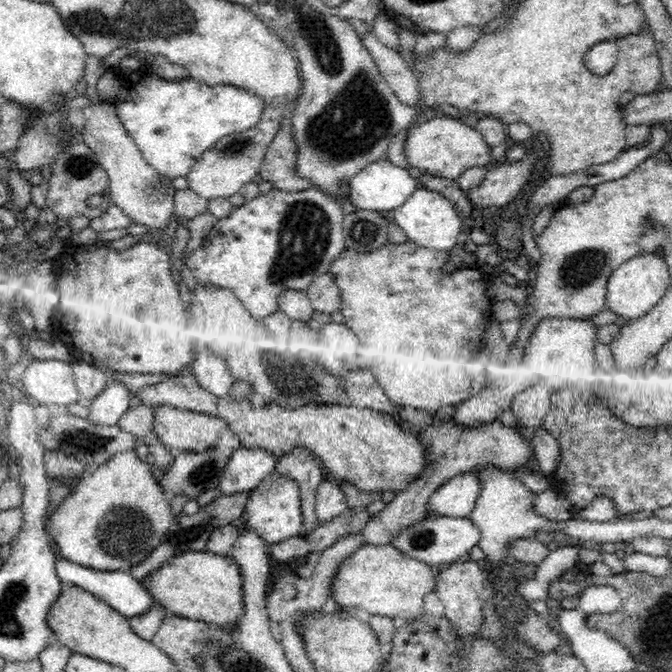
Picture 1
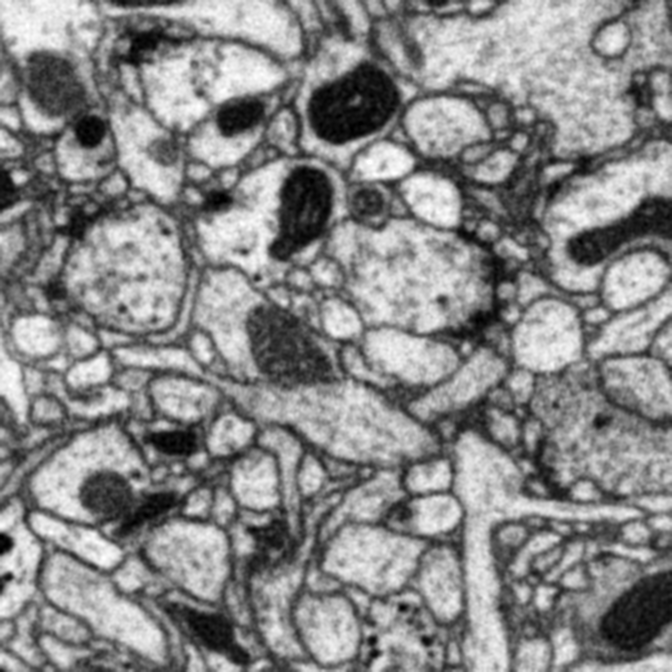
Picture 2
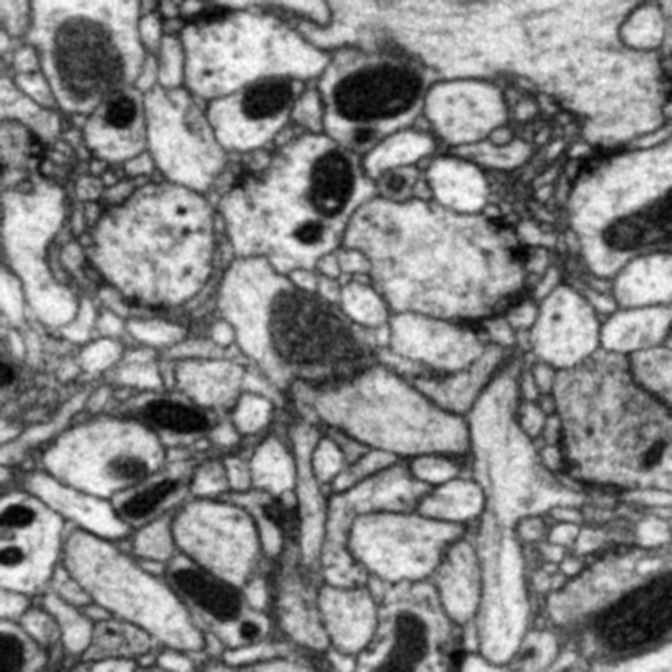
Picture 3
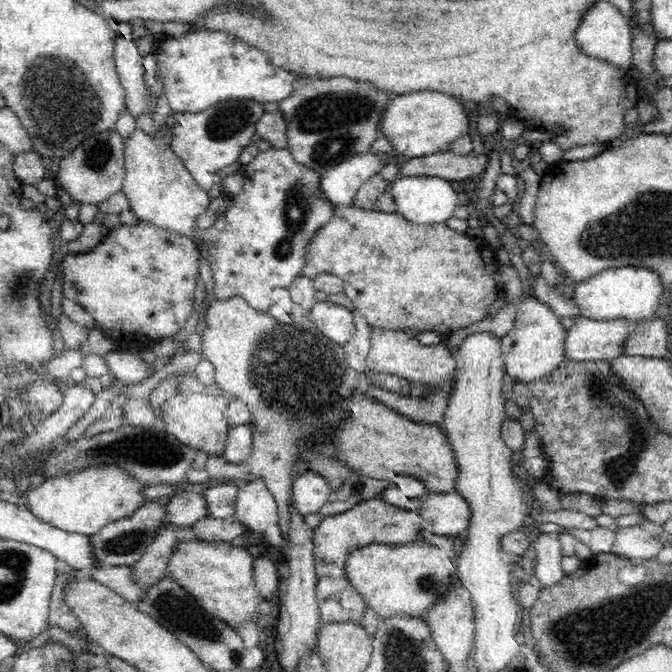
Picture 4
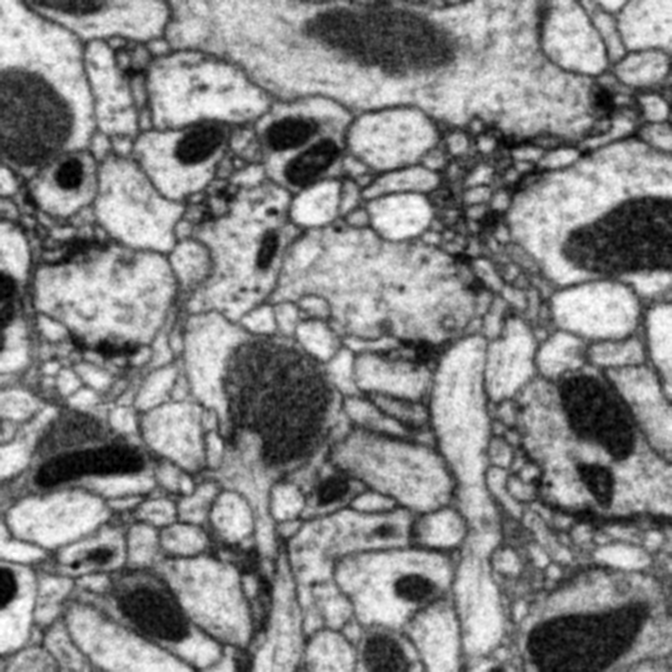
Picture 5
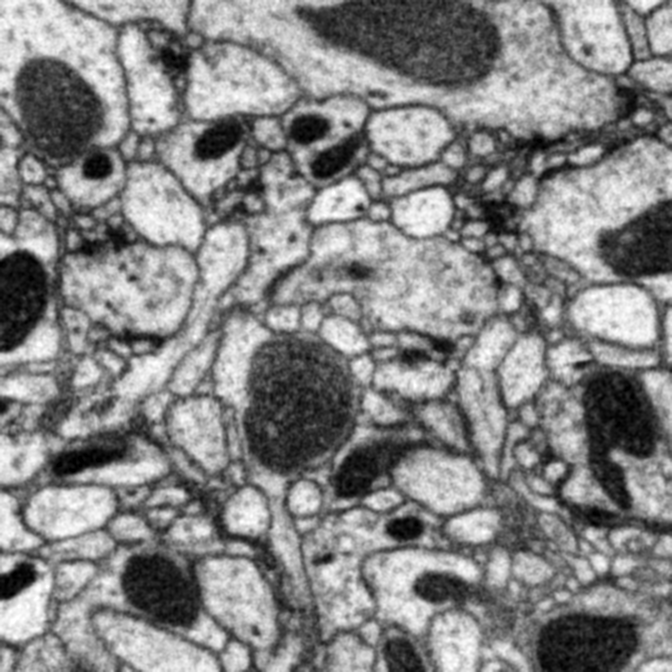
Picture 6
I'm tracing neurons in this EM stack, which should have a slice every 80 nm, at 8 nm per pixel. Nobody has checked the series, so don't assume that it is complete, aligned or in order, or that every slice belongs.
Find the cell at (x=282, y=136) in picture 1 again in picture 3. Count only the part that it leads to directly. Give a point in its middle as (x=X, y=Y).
(x=308, y=111)

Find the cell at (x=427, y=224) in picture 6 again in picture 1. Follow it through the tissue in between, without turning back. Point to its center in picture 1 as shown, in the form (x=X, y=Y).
(x=428, y=219)

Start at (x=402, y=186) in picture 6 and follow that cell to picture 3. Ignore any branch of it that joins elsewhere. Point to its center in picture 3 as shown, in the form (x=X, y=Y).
(x=485, y=155)

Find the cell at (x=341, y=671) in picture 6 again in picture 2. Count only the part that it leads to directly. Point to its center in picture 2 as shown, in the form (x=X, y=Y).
(x=330, y=630)

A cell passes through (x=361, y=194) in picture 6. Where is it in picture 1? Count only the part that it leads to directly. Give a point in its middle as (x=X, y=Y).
(x=380, y=187)

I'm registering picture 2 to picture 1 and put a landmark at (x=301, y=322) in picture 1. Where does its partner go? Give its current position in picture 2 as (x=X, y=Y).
(x=302, y=289)

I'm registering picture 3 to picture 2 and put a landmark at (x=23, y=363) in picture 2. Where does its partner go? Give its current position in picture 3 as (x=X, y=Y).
(x=45, y=332)

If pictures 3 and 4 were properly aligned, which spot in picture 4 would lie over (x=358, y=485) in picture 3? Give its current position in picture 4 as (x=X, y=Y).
(x=345, y=511)

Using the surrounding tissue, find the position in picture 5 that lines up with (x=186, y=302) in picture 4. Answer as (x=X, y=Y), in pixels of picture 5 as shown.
(x=158, y=308)

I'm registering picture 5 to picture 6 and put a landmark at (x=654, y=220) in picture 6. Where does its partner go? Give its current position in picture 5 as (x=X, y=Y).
(x=628, y=221)

